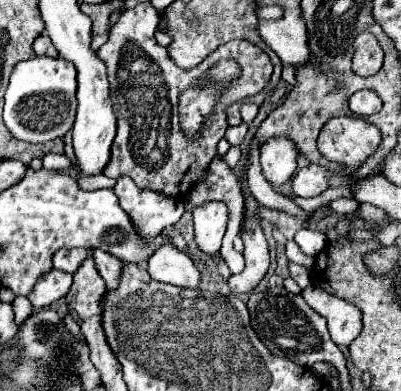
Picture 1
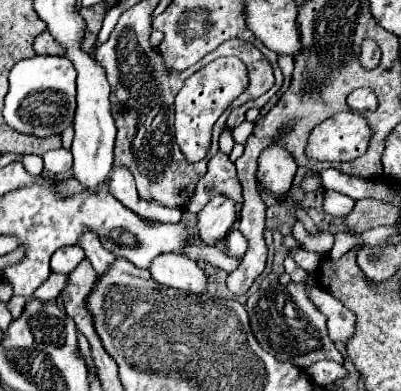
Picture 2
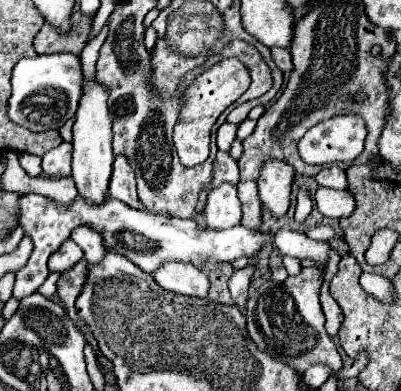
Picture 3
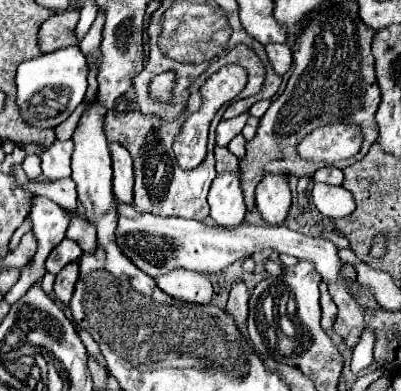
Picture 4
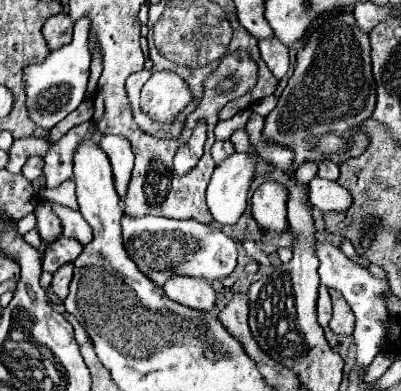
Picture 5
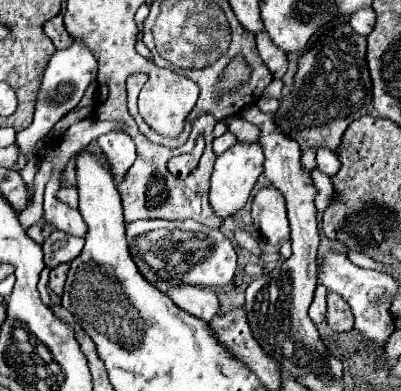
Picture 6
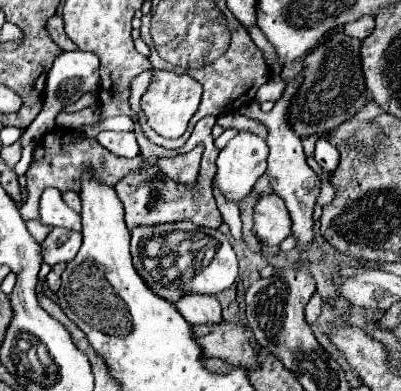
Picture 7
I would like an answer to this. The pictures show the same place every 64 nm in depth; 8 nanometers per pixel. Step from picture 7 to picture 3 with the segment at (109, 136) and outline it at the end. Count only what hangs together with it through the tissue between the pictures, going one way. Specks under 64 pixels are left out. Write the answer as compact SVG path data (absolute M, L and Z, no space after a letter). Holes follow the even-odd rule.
M116 156L114 158L114 172L110 178L110 188L108 188L110 198L122 200L124 204L142 210L142 204L136 196L136 182L134 182L134 172L132 166L128 164L126 156Z

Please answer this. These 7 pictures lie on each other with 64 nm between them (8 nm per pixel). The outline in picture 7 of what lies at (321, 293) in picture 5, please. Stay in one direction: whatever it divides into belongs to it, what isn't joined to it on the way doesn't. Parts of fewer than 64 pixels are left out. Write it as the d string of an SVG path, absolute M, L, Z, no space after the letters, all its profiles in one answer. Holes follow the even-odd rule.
M314 294L314 296L308 300L306 308L304 308L304 318L308 320L308 324L312 324L312 322L316 322L318 314L320 314L320 296Z

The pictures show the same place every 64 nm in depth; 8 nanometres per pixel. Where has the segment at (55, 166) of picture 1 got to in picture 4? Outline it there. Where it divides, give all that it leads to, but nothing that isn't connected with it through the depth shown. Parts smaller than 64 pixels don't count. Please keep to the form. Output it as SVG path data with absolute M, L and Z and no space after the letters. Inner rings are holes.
M56 140L44 154L42 154L42 174L46 180L54 182L60 178L66 178L72 174L70 170L70 154L72 154L74 142L70 140Z

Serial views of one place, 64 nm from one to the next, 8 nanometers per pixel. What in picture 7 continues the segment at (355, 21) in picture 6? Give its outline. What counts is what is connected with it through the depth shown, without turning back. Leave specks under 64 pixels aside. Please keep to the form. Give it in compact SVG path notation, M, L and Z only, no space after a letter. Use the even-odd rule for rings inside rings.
M362 18L362 20L350 22L350 24L344 26L344 34L352 36L352 38L358 38L358 40L364 40L366 36L370 36L372 30L374 30L374 20L372 18Z

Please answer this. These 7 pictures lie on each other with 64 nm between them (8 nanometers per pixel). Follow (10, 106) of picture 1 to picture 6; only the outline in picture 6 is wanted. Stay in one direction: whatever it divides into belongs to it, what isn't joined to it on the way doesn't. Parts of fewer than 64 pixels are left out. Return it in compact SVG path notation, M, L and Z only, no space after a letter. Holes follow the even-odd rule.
M74 42L70 48L58 50L50 58L50 62L44 70L44 76L42 76L42 86L38 90L34 122L24 132L18 132L18 140L16 140L28 162L34 158L34 148L36 148L38 140L46 138L50 134L50 130L54 128L54 124L80 102L86 88L96 80L96 74L98 74L98 62L96 62L94 54L84 44Z

